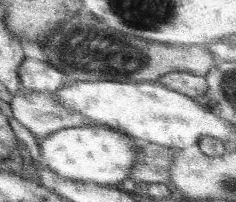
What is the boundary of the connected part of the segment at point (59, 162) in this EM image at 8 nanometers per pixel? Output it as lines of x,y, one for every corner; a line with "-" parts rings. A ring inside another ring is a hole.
77,126
56,130
40,142
41,162
49,166
61,178
75,182
91,182
98,185
115,184
129,180
135,151
129,138
107,126

